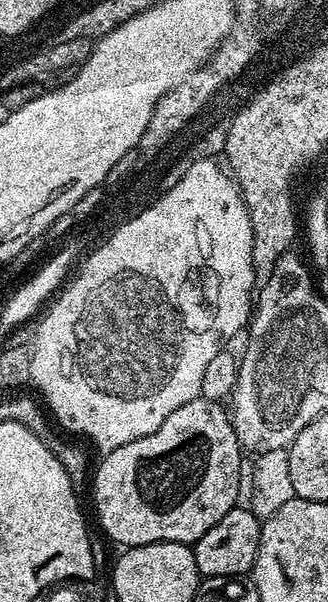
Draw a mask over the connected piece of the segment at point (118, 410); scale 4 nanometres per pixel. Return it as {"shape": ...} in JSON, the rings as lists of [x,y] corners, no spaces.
{"shape":[[[214,160],[191,161],[183,178],[170,190],[155,197],[138,215],[127,217],[123,226],[116,227],[114,235],[105,239],[102,250],[95,251],[94,258],[90,259],[82,277],[70,286],[70,290],[61,291],[51,301],[53,313],[50,313],[45,325],[42,325],[30,375],[46,391],[47,399],[62,419],[67,432],[71,435],[83,434],[101,452],[132,444],[132,440],[140,440],[156,432],[156,428],[160,428],[160,424],[164,424],[164,420],[168,420],[168,416],[172,416],[176,408],[184,408],[184,404],[199,398],[208,364],[212,364],[220,351],[230,344],[226,342],[232,341],[238,333],[242,334],[247,329],[251,320],[252,303],[256,298],[252,264],[252,220],[233,177],[217,164]]]}

